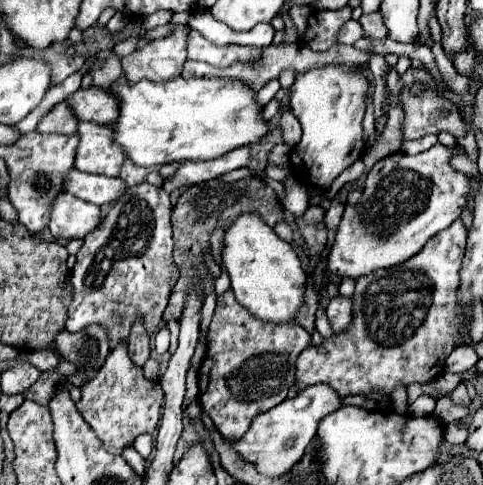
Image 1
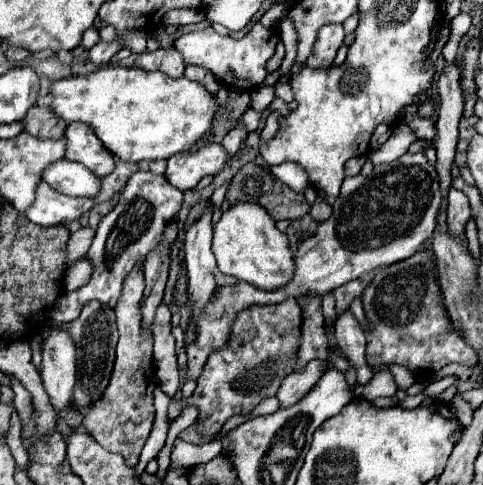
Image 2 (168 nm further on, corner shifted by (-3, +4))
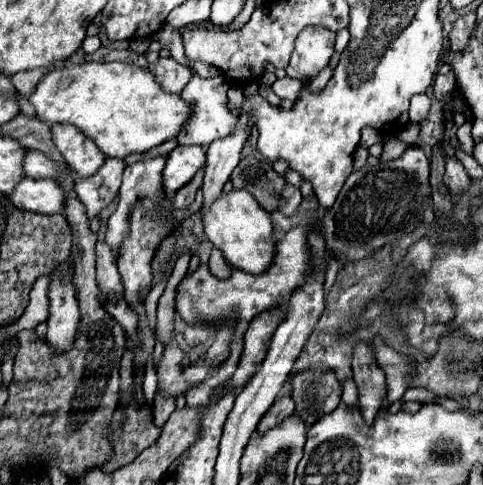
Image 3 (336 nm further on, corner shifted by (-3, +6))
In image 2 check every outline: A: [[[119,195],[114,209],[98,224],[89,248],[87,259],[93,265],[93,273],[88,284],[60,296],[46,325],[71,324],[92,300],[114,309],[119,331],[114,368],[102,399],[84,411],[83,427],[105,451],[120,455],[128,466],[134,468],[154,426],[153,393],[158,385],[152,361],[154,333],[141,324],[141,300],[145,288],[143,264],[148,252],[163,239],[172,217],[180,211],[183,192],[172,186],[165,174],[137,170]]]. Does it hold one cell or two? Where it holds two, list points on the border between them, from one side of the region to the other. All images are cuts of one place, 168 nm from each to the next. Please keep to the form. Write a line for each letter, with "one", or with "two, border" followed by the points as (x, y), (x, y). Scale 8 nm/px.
A: two, border (142, 266), (137, 266), (122, 281), (122, 290), (113, 308)

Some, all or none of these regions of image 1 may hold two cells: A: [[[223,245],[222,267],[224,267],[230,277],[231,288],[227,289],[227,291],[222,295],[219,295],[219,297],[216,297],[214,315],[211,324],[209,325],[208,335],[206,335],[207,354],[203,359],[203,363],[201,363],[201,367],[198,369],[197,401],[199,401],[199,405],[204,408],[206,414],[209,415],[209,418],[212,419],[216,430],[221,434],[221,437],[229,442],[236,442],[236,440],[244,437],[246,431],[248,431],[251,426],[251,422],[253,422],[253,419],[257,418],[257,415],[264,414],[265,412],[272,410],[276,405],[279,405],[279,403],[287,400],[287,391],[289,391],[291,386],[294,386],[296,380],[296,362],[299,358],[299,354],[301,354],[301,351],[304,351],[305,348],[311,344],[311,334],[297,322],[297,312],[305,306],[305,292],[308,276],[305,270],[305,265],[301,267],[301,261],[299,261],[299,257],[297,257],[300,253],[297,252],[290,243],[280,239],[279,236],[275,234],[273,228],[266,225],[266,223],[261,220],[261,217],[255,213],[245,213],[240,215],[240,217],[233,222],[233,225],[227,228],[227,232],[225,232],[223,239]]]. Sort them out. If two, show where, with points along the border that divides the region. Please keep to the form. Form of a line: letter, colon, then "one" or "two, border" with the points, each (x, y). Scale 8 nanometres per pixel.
A: two, border (230, 288), (235, 299), (257, 318), (275, 323), (296, 322)

